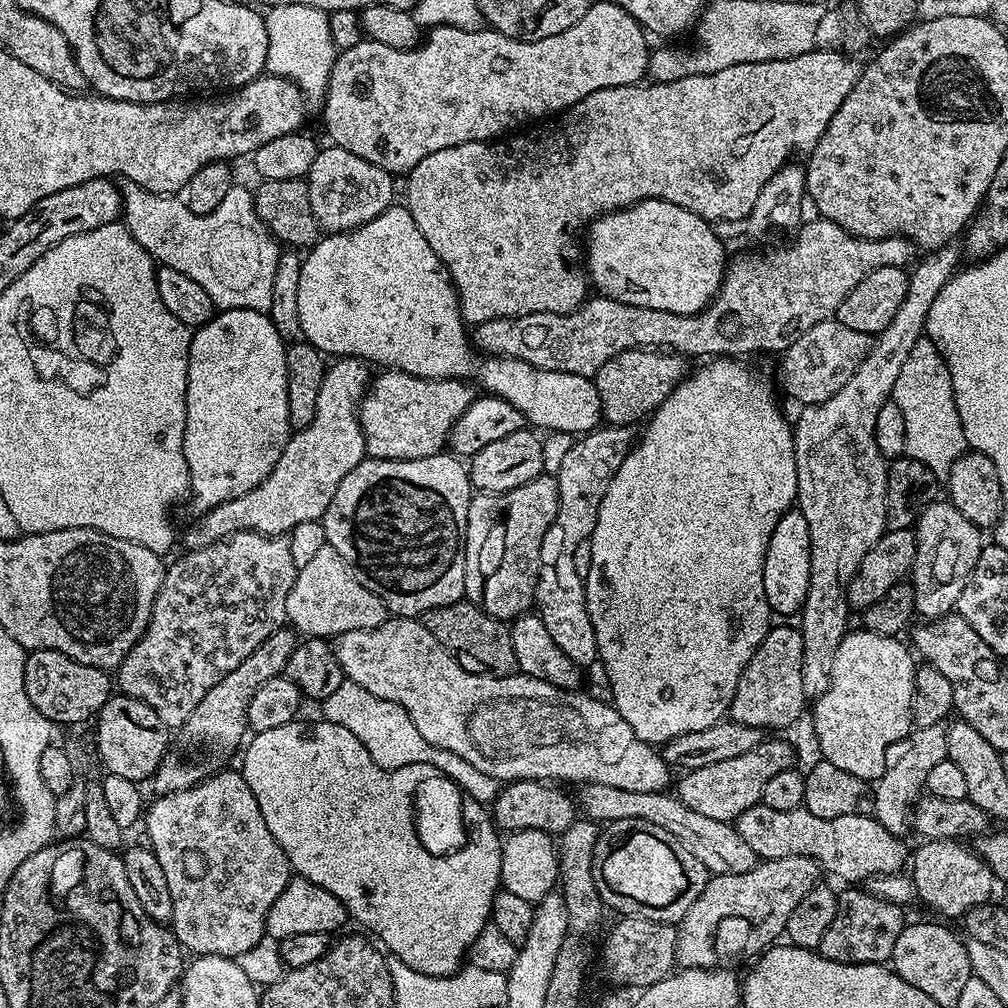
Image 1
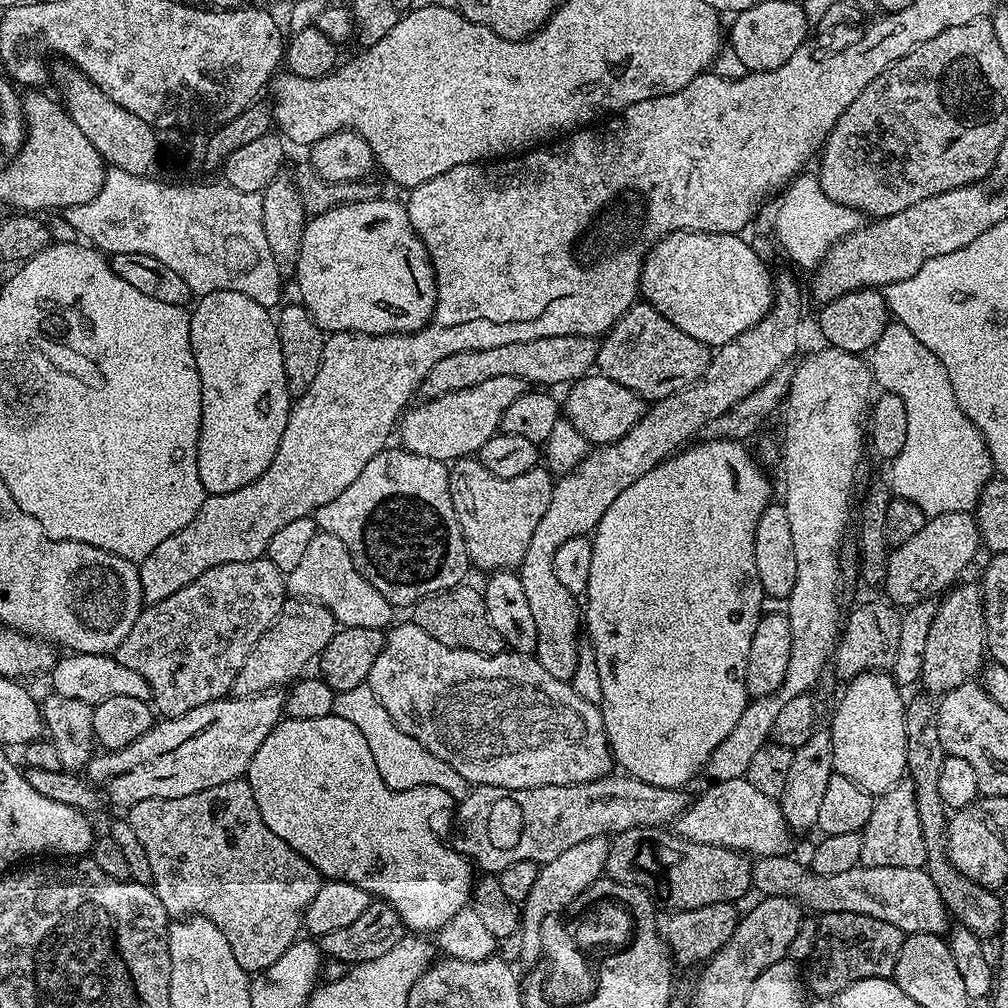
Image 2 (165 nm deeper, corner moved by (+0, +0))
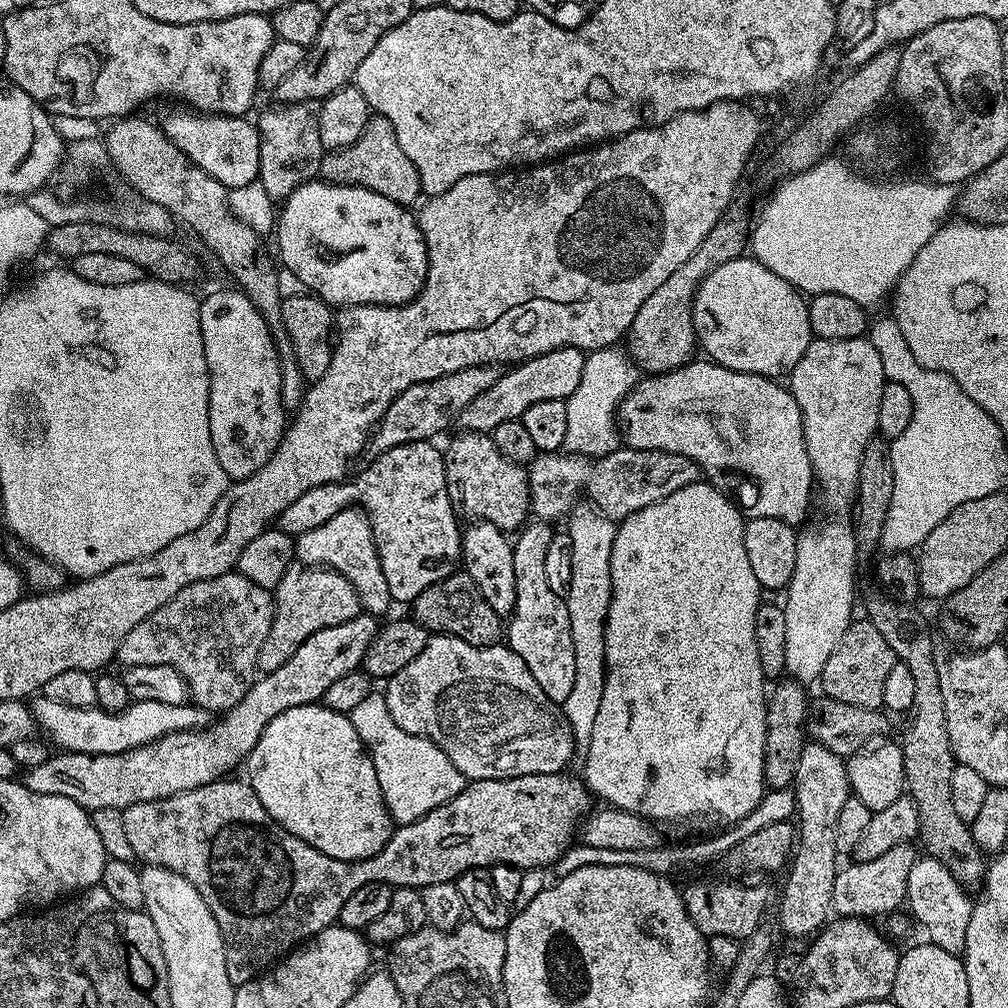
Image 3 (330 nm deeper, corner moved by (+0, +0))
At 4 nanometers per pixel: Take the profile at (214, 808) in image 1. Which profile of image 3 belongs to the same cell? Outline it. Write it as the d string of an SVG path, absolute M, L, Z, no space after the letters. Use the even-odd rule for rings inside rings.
M564 772L522 774L518 778L510 778L509 780L473 780L465 783L462 791L454 798L450 798L450 802L430 810L430 814L426 814L414 822L399 825L386 842L386 846L382 846L382 850L378 850L378 854L361 860L330 858L330 854L322 854L322 850L314 850L314 846L310 846L306 842L302 842L302 838L290 834L281 824L274 822L270 818L270 814L266 814L266 806L262 806L262 802L258 802L258 794L254 794L252 787L243 779L221 778L210 782L206 786L186 790L182 794L174 794L161 800L138 802L134 806L123 809L122 827L126 829L126 839L130 841L130 847L134 849L137 861L143 862L145 865L153 864L154 866L162 866L166 870L174 870L174 874L182 874L182 878L186 878L186 882L190 882L190 886L194 886L194 890L198 890L198 894L202 894L202 898L206 898L206 906L210 906L210 914L214 914L214 918L218 922L218 930L222 930L224 949L226 950L226 974L230 974L230 982L237 985L250 982L255 976L259 976L261 972L271 968L285 954L311 940L322 930L332 927L339 921L342 906L348 901L350 894L354 894L354 890L358 890L361 886L366 886L370 882L391 884L393 889L422 889L426 886L434 886L434 882L454 882L466 870L490 869L495 864L509 864L521 870L544 868L547 864L548 867L555 865L562 853L573 847L578 836L578 825L594 808L594 797L589 792L587 784L584 783L583 779L576 777L575 780L574 777L568 775Z

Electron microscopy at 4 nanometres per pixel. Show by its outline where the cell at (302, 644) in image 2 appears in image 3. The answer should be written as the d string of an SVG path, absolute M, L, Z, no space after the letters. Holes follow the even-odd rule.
M293 566L286 570L282 582L274 589L276 616L270 626L270 634L266 634L266 642L262 642L262 650L258 654L258 668L267 674L278 670L282 662L288 661L310 638L310 634L318 634L318 630L326 630L326 626L342 626L354 617L361 615L360 599L342 574L338 574L327 566Z

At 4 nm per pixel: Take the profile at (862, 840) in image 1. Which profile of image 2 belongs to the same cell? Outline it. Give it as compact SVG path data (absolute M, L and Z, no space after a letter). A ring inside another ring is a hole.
M739 776L717 780L700 797L689 803L687 810L676 819L675 835L690 842L733 848L752 858L786 856L793 850L794 833L780 809L777 797L762 794L747 778Z

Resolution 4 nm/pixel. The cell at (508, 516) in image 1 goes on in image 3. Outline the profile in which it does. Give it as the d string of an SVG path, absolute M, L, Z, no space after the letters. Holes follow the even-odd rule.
M461 431L443 449L446 482L460 491L466 511L477 521L493 524L505 534L524 527L530 516L528 474L521 465L502 458L491 435L483 432Z

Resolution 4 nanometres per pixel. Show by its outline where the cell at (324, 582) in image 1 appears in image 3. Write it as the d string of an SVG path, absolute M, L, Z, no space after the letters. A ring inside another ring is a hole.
M343 508L341 512L334 514L334 518L322 522L322 526L306 530L306 534L295 537L294 556L301 565L327 566L342 574L342 578L346 578L350 586L354 586L365 613L380 618L388 607L393 607L390 586L386 586L386 574L382 574L382 562L378 558L372 527L363 508Z

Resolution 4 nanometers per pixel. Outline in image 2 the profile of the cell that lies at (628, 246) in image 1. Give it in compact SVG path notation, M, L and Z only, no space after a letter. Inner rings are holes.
M672 232L647 249L644 270L640 274L643 299L657 308L678 330L698 338L709 349L721 348L726 342L738 338L752 328L772 308L774 276L768 273L760 256L734 232Z

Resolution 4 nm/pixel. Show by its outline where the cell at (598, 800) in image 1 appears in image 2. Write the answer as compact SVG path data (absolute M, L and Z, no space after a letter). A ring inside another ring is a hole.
M791 855L761 856L752 865L752 887L761 897L789 896L791 900L809 904L816 914L825 912L853 912L866 914L870 918L882 918L882 922L890 922L890 926L898 926L905 934L934 934L944 936L950 928L948 908L942 902L942 894L938 894L938 886L934 886L934 878L924 868L907 868L906 866L857 866L845 870L843 874L818 876L811 867L792 860Z

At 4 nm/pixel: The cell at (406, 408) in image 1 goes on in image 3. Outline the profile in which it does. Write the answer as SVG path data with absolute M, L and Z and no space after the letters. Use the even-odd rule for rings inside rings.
M559 348L529 360L519 361L515 366L501 371L498 382L494 382L490 390L478 394L478 398L474 398L474 402L470 402L470 406L462 410L458 418L458 424L461 424L459 427L466 432L491 434L494 426L521 419L524 412L538 402L567 400L570 394L574 394L578 382L582 382L584 358L585 353L581 349Z

